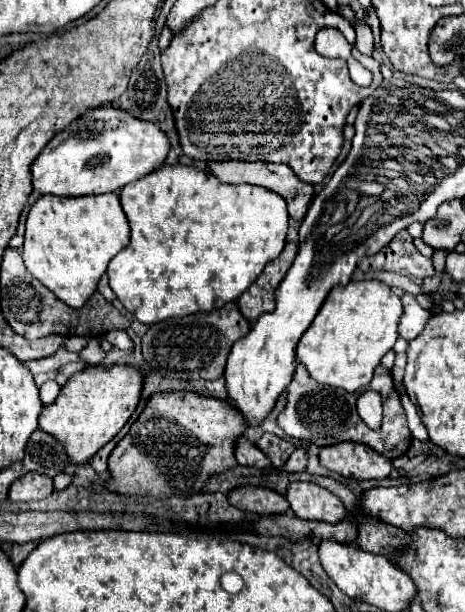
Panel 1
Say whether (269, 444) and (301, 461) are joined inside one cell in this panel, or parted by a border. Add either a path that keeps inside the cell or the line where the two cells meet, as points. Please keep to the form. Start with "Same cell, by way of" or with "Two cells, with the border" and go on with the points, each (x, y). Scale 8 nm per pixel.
Two cells, with the border (278, 468), (281, 468), (289, 460), (289, 457), (293, 454), (293, 451), (295, 451), (296, 448)

